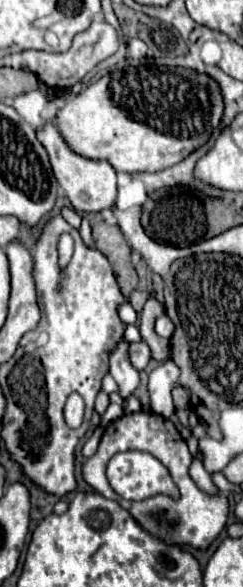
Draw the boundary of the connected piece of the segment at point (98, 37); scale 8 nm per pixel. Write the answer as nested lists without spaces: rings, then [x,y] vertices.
[[[95,19],[89,29],[75,35],[71,49],[65,51],[65,53],[47,53],[47,51],[33,51],[33,49],[23,51],[21,53],[21,57],[23,57],[21,69],[33,73],[39,81],[43,81],[49,87],[57,85],[57,87],[67,89],[67,87],[73,87],[75,83],[79,83],[97,63],[111,57],[117,51],[117,45],[119,45],[117,31],[107,21]]]

